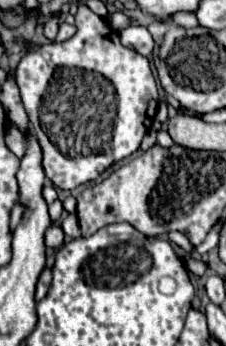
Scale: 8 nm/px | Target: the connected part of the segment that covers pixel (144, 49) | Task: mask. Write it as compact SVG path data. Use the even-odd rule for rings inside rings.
M132 25L132 27L122 29L120 31L120 39L122 39L122 45L132 47L140 55L146 55L146 57L150 57L152 49L154 49L154 39L148 33L148 29L142 27L142 25Z

